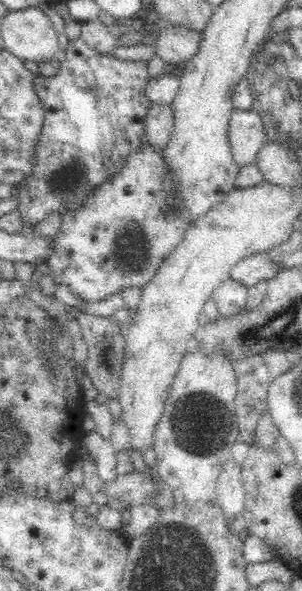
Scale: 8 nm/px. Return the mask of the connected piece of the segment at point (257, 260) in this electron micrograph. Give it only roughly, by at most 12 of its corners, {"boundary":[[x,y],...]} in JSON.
{"boundary":[[265,250],[238,261],[230,278],[253,287],[283,269]]}

